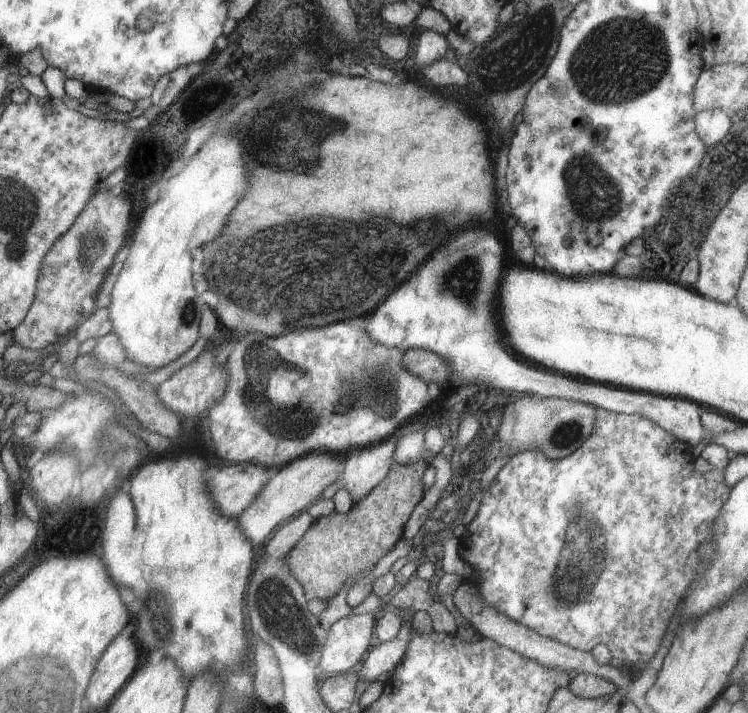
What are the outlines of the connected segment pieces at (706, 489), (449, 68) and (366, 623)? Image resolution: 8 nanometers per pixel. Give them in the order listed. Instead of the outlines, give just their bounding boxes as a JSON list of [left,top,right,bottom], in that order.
[[458,409,731,666],[420,58,468,90],[318,613,378,677]]

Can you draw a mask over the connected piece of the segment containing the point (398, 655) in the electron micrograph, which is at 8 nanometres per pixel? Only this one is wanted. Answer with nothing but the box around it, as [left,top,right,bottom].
[359,620,412,683]

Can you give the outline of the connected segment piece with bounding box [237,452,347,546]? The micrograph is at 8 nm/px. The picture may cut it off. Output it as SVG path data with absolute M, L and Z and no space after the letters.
M324 452L306 454L287 465L283 465L278 474L273 474L270 480L264 484L258 496L252 500L252 504L237 516L241 520L245 534L249 536L250 542L262 545L268 540L268 536L286 522L288 518L297 516L299 512L310 511L311 506L321 498L324 490L337 482L341 482L341 474L345 469L346 454L324 454Z

